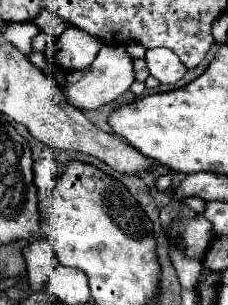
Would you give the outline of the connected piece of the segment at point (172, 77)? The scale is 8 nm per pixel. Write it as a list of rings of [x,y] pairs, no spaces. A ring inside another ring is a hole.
[[[153,48],[153,50],[147,50],[145,62],[147,62],[149,74],[153,78],[157,78],[161,84],[175,84],[177,80],[183,78],[183,74],[187,70],[181,64],[179,56],[173,54],[169,48]]]

